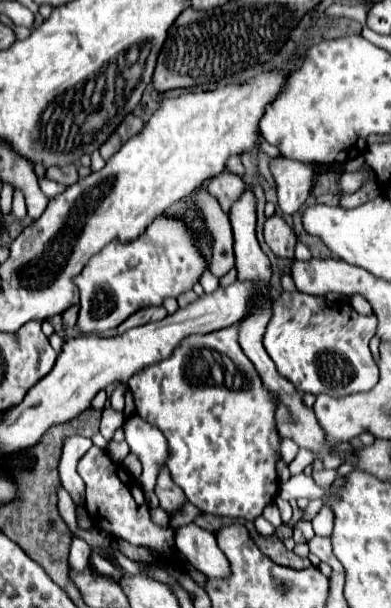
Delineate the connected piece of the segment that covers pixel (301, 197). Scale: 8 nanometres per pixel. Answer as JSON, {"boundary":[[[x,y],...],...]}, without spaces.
{"boundary":[[[276,157],[270,161],[270,171],[276,183],[278,207],[282,213],[294,215],[312,195],[312,189],[318,181],[316,169],[292,159]]]}

